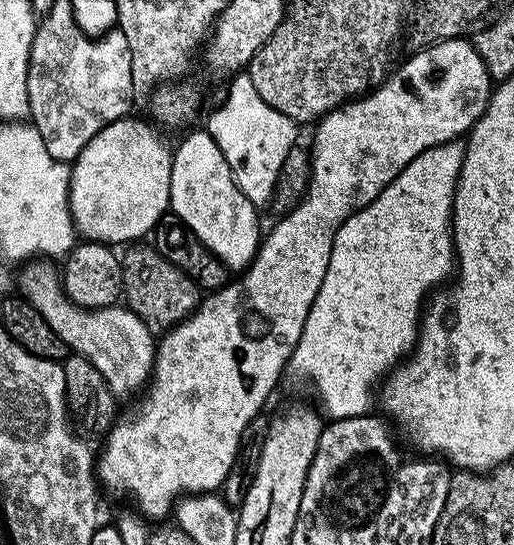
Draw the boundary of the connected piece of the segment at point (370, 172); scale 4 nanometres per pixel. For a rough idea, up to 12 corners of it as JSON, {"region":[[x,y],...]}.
{"region":[[473,42],[317,120],[305,197],[157,340],[96,459],[165,520],[217,492],[304,333],[336,233],[463,138]]}

